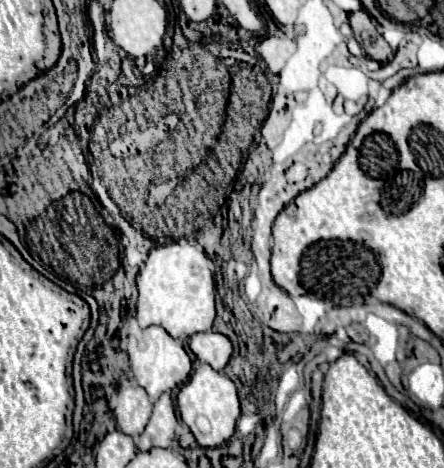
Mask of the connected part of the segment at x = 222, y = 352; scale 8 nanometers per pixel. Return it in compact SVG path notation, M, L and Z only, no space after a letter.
M200 332L190 338L190 350L196 354L200 362L210 364L214 370L222 372L232 356L232 344L224 334L216 332Z

